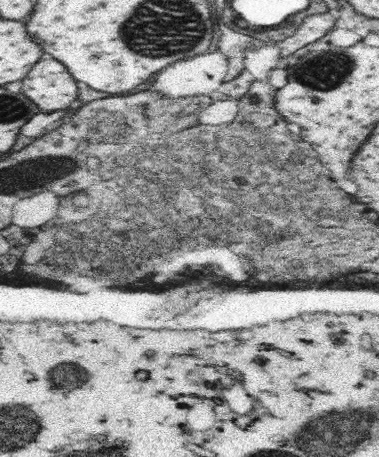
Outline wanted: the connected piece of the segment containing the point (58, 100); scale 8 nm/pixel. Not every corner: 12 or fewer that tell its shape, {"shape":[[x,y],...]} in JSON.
{"shape":[[41,58],[23,94],[45,114],[69,110],[73,76],[55,58]]}

